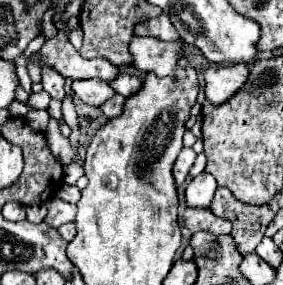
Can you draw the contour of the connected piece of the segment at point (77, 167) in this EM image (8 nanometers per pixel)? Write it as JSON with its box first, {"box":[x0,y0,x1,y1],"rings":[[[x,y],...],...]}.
{"box":[63,161,83,185],"rings":[[[75,161],[75,163],[71,163],[71,165],[65,167],[65,179],[63,179],[63,181],[75,185],[75,181],[77,181],[81,175],[83,175],[83,165],[81,165],[79,161]]]}

